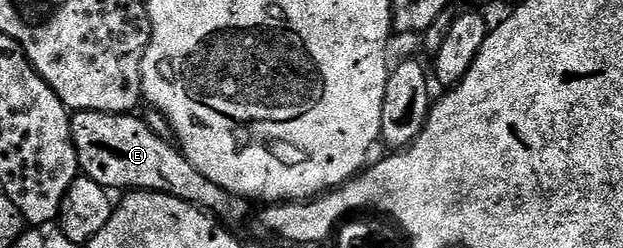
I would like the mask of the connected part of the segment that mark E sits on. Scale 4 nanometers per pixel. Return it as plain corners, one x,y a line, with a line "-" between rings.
79,110
70,117
77,165
84,177
103,184
110,192
152,190
158,194
174,194
229,228
239,225
248,216
250,203
246,199
227,188
219,188
219,184
211,184
169,138
159,137
144,117
137,116
133,112
104,114

